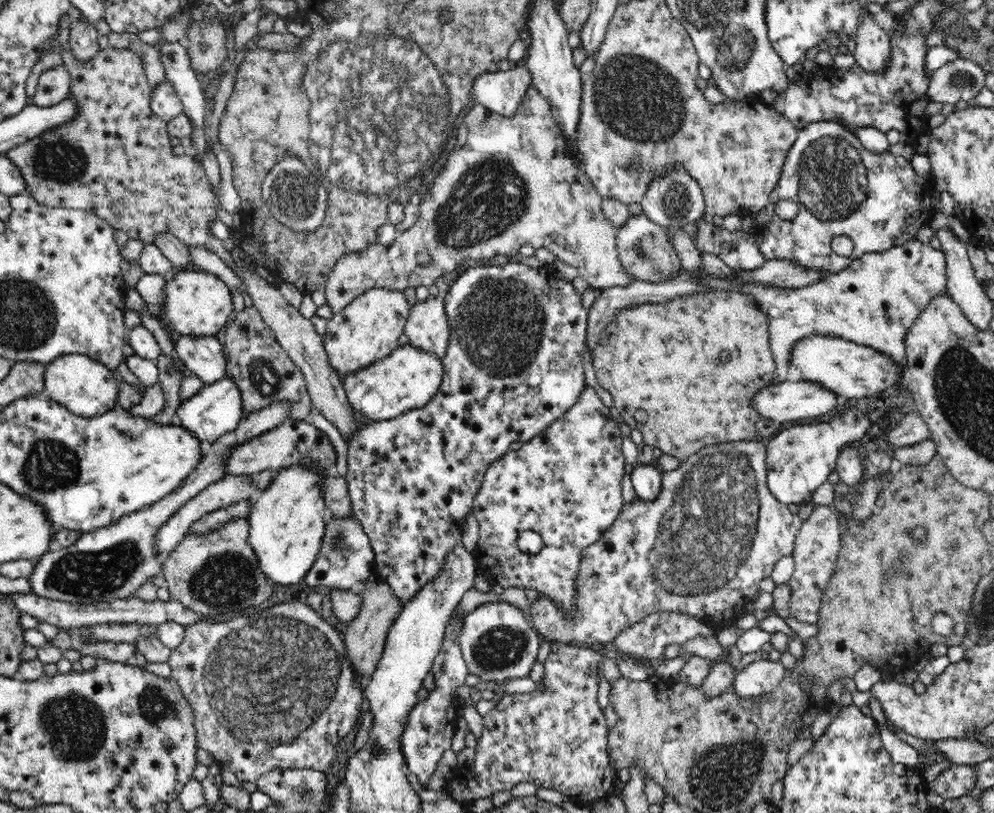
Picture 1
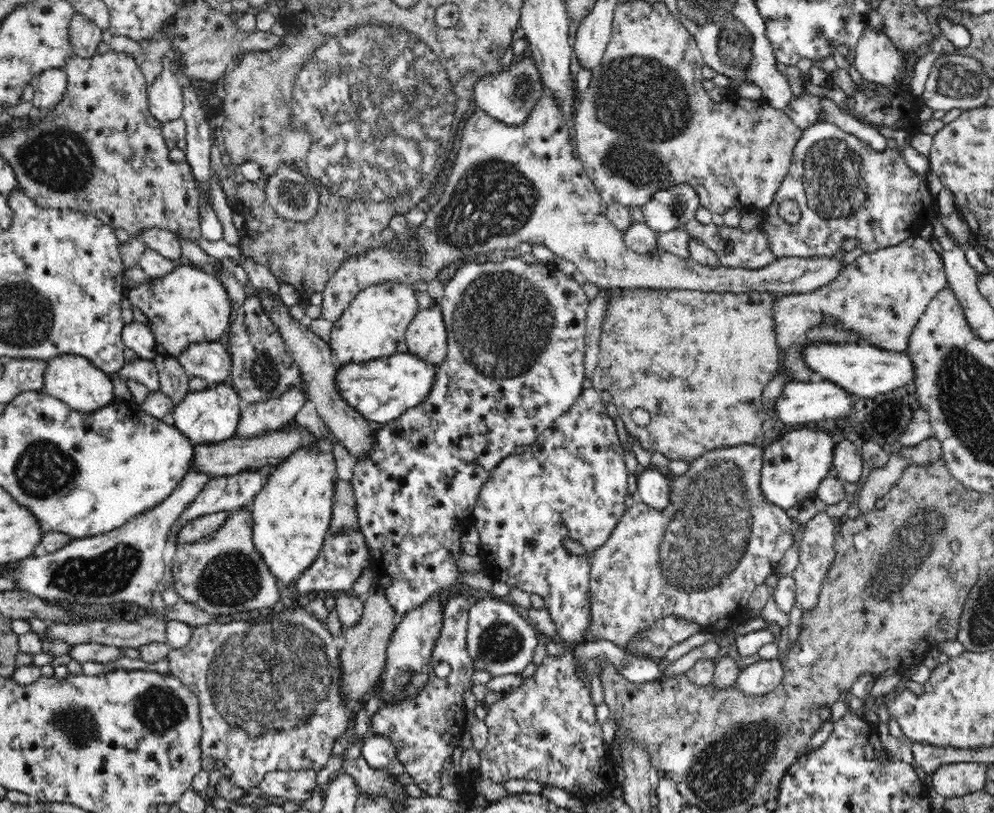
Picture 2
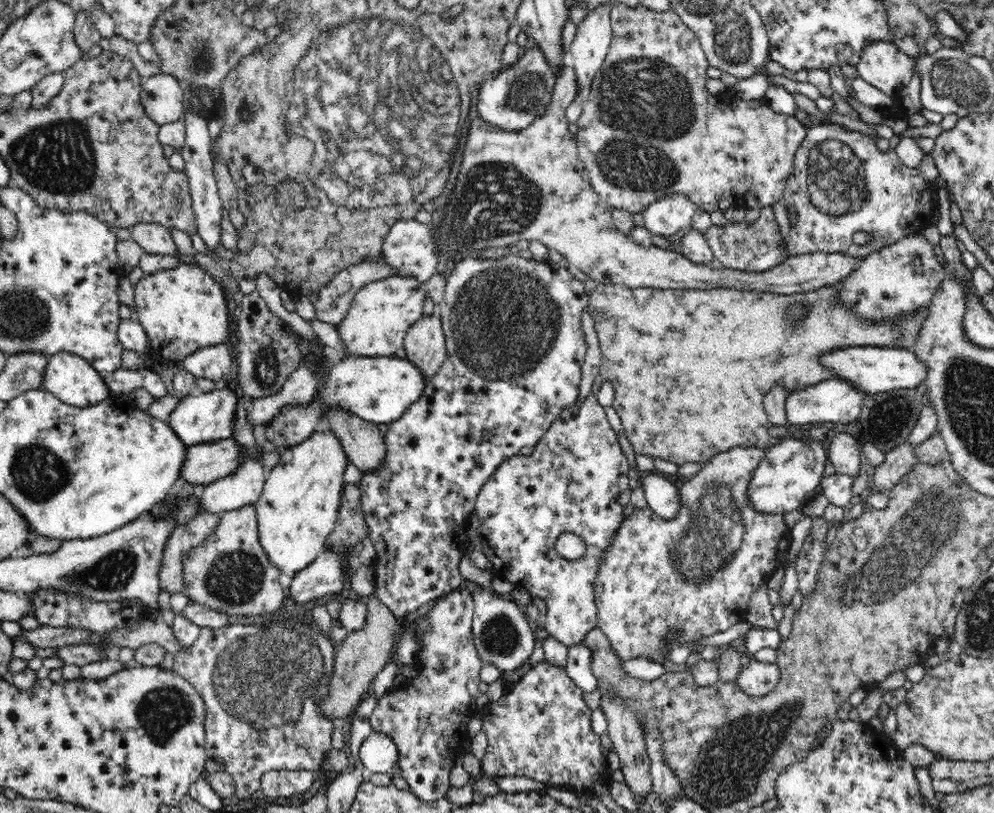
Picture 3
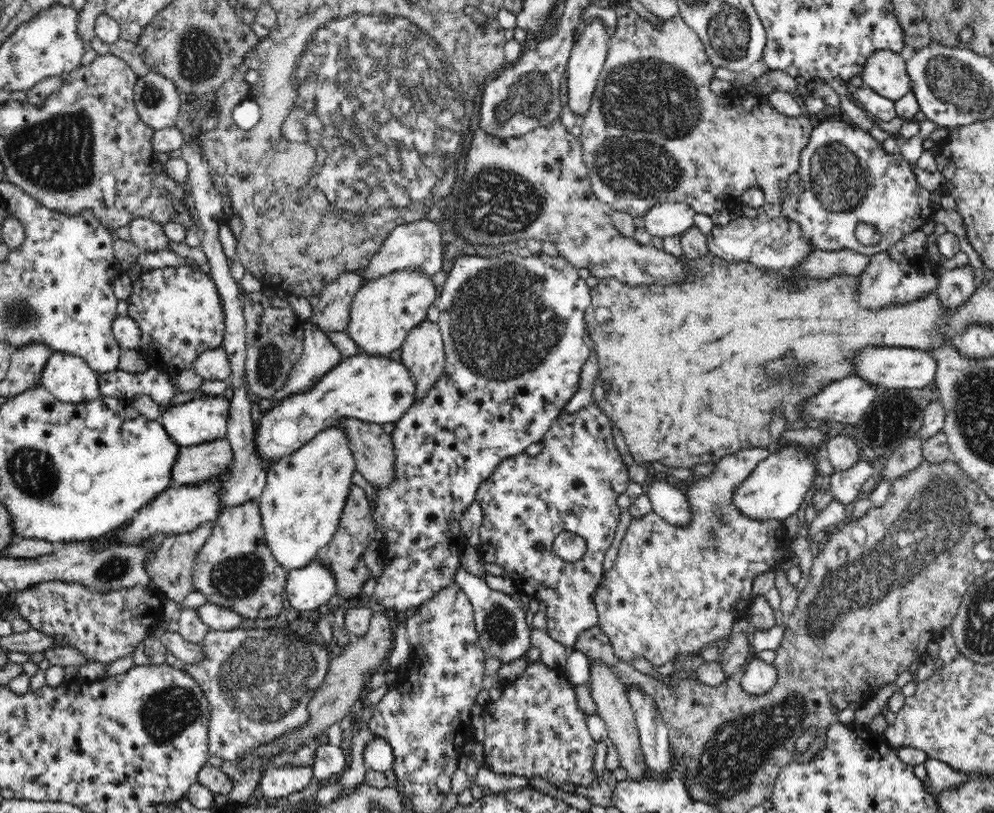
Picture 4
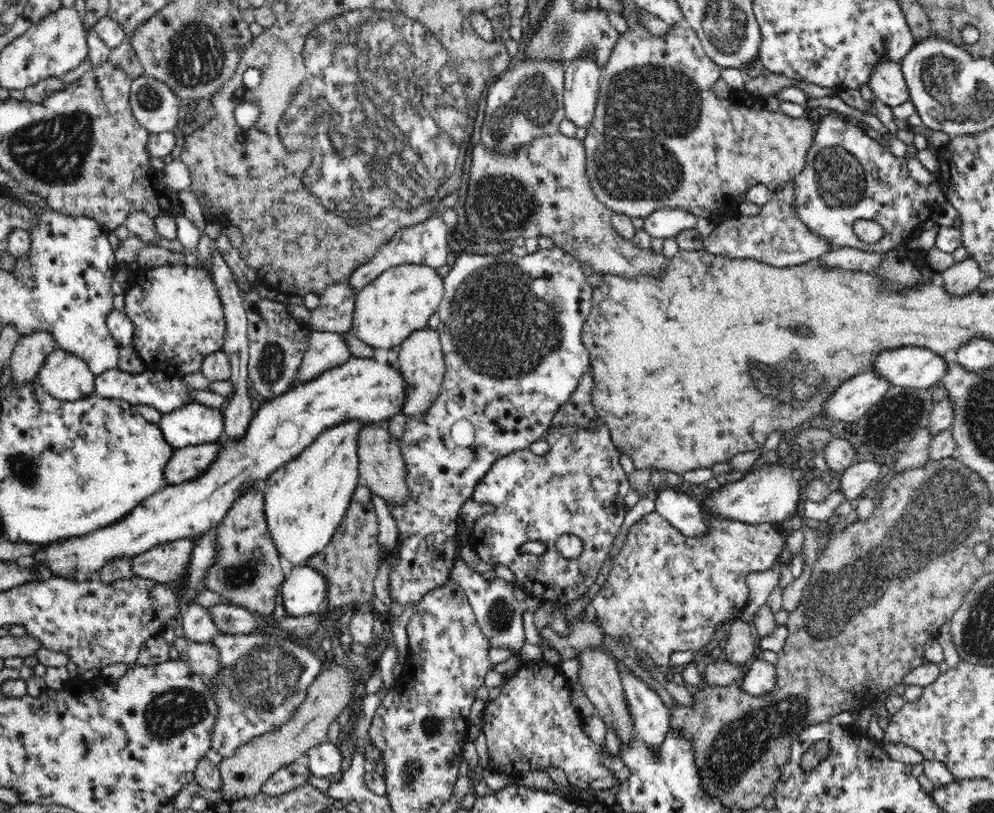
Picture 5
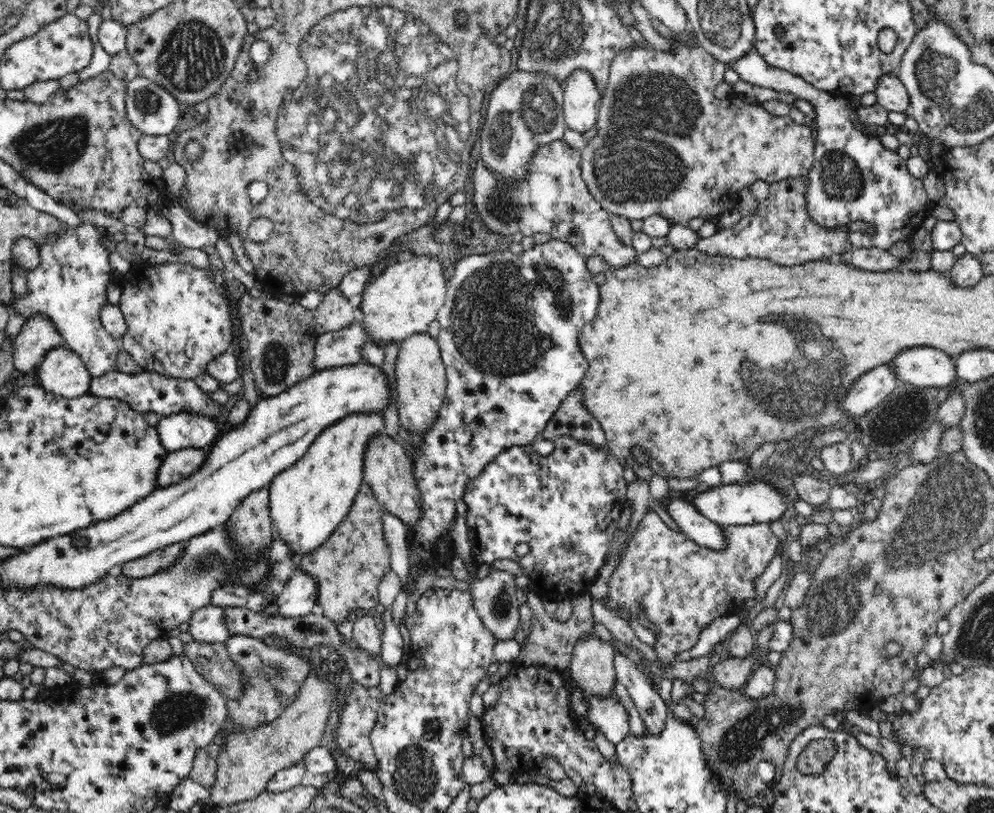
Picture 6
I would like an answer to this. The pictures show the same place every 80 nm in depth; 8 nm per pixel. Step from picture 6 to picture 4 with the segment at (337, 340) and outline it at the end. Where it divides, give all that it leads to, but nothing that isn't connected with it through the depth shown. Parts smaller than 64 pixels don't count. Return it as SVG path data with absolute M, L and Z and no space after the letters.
M312 322L302 324L302 333L304 333L304 346L300 360L282 388L273 394L272 398L258 402L262 414L283 398L296 393L305 393L312 386L316 386L344 358L336 345L330 341L330 337Z

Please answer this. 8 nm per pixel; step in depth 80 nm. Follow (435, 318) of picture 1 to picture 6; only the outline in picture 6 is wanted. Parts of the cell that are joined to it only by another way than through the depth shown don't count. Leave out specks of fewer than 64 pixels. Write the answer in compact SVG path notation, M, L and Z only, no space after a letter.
M428 331L405 338L399 343L395 366L399 424L416 434L420 434L420 430L430 430L444 402L447 387L446 368L437 339L430 337Z

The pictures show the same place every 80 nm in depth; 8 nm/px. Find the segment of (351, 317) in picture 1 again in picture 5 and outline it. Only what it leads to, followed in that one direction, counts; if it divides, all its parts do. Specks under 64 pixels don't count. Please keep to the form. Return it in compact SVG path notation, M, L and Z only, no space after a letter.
M402 264L382 272L376 280L362 288L355 294L355 306L351 332L369 348L398 348L399 344L408 338L412 331L426 327L430 317L437 312L444 297L443 279L438 276L437 270L426 264Z

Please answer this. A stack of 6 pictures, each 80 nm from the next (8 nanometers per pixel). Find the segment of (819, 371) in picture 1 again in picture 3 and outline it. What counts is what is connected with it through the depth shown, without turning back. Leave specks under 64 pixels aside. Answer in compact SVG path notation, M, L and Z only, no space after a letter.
M850 346L840 347L832 354L822 356L826 371L836 372L844 382L866 394L878 394L899 388L916 388L926 379L926 367L913 356L911 348L904 346Z

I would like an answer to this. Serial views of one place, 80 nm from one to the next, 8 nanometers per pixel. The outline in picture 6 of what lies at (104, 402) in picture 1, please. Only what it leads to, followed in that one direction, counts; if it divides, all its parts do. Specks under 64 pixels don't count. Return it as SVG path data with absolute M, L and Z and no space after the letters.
M63 345L45 354L36 377L41 387L64 398L88 394L92 382L92 375L82 359Z

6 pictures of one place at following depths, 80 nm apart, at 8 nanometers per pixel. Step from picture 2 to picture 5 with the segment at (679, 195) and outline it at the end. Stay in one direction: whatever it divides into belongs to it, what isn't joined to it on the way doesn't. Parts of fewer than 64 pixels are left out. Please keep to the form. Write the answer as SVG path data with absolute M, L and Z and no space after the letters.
M658 207L644 218L644 227L652 238L668 239L684 229L696 228L698 217L683 207Z

